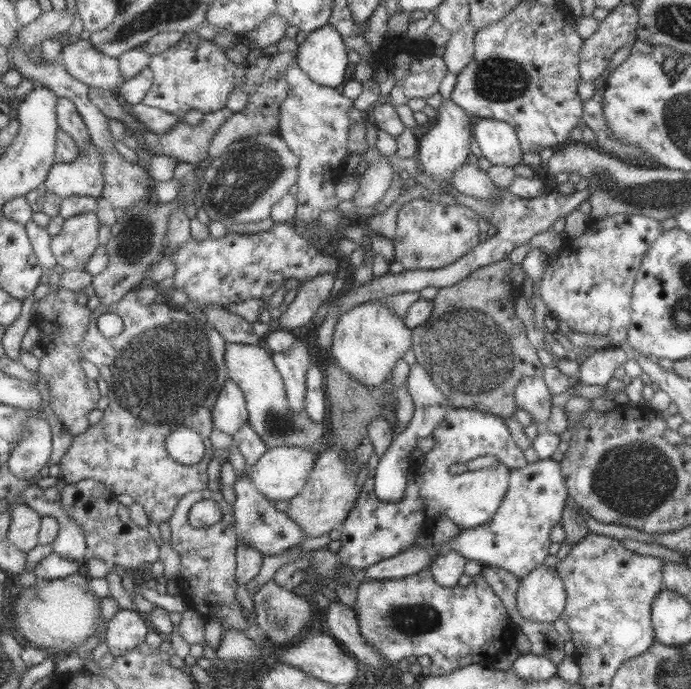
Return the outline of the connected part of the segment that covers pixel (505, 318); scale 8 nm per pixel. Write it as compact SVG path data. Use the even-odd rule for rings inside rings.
M504 259L477 268L471 275L455 285L437 290L432 299L429 319L413 328L411 348L416 362L430 374L433 385L448 398L451 407L469 408L507 418L517 408L514 391L517 383L525 377L542 377L543 364L536 348L525 337L525 327L515 312L502 312L509 308L509 291L512 285L509 277L510 260Z

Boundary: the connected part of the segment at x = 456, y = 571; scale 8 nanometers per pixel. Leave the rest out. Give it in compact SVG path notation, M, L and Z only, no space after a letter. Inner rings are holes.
M445 550L434 556L427 568L433 580L439 585L451 588L463 574L463 564L466 560L454 550Z

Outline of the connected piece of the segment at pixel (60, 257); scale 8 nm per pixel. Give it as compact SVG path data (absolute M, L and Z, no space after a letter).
M95 212L66 219L60 233L52 238L52 250L58 264L65 270L85 270L85 265L101 246L101 225Z

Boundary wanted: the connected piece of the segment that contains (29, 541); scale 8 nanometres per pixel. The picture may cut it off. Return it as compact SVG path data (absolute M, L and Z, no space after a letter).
M18 501L12 508L12 524L7 538L24 550L31 552L37 544L40 544L40 532L42 530L42 518L44 516L31 508L27 503Z

